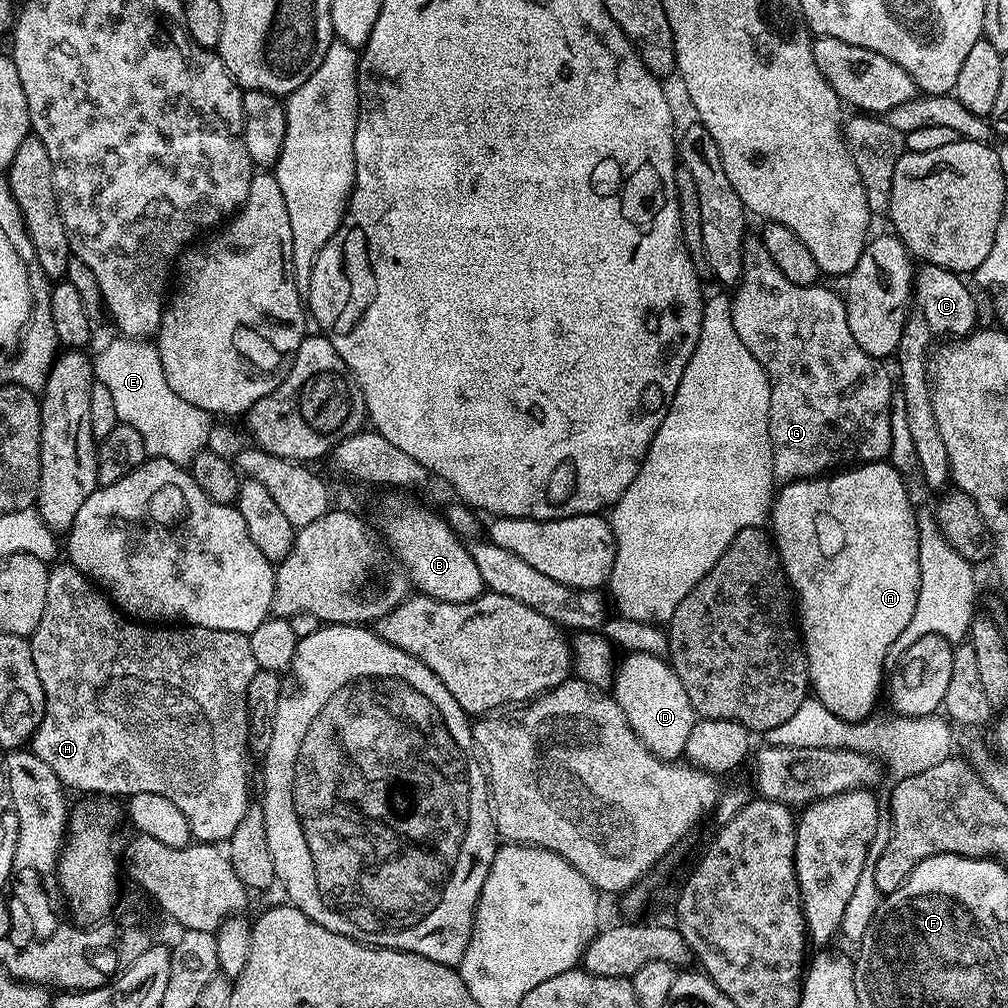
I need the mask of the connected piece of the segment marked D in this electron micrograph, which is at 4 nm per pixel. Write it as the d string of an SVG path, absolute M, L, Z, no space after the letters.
M628 652L625 660L621 659L616 666L616 674L610 689L618 706L622 706L622 714L626 714L626 722L638 734L638 738L658 757L659 760L676 762L684 756L686 738L690 738L690 730L698 719L690 706L690 698L686 698L686 689L678 682L678 674L674 674L671 664L662 656L645 652Z

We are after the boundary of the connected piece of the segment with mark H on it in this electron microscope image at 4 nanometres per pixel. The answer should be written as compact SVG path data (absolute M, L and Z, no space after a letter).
M60 562L48 573L46 582L46 610L42 610L42 622L30 637L34 670L38 670L38 682L44 691L44 716L30 741L30 751L36 755L54 774L58 774L65 789L77 788L80 792L102 792L108 796L127 798L134 794L162 794L170 798L190 824L193 841L206 844L228 842L234 830L250 807L252 780L248 777L248 691L250 678L258 671L254 654L250 650L247 635L230 630L210 630L191 626L149 626L129 618L97 588L87 576L81 574L74 565Z

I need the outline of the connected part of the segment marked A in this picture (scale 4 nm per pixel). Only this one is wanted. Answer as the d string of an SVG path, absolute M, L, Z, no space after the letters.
M876 460L872 464L857 464L833 471L831 474L818 476L810 480L789 480L784 488L775 493L770 509L770 535L775 543L776 551L780 554L780 563L784 566L784 575L794 593L798 605L798 627L802 633L804 653L808 659L808 678L815 699L822 701L826 710L830 710L840 720L849 722L864 722L869 719L876 699L881 699L882 685L886 680L884 663L888 660L888 652L894 649L898 634L906 630L910 618L914 618L914 606L918 606L918 526L916 525L917 509L912 508L912 500L908 497L908 488L904 485L905 477L900 469L891 462Z

